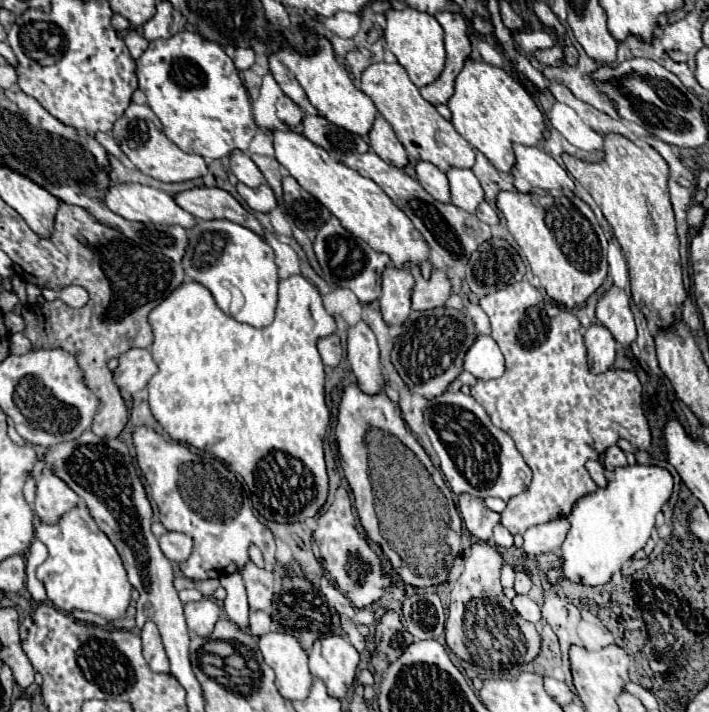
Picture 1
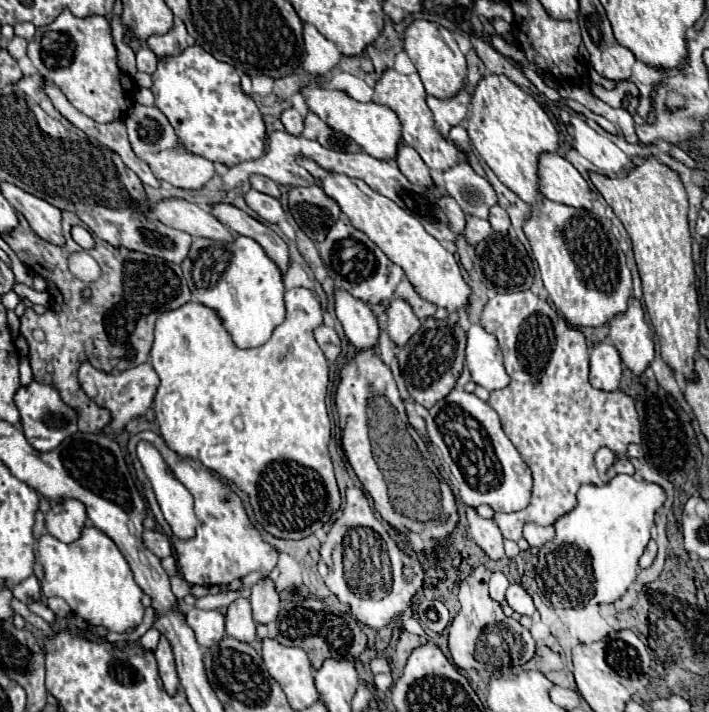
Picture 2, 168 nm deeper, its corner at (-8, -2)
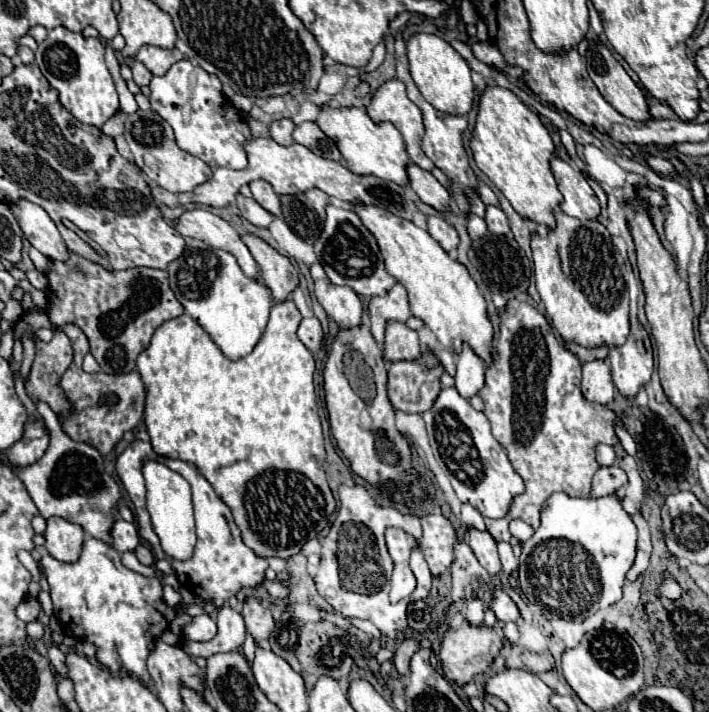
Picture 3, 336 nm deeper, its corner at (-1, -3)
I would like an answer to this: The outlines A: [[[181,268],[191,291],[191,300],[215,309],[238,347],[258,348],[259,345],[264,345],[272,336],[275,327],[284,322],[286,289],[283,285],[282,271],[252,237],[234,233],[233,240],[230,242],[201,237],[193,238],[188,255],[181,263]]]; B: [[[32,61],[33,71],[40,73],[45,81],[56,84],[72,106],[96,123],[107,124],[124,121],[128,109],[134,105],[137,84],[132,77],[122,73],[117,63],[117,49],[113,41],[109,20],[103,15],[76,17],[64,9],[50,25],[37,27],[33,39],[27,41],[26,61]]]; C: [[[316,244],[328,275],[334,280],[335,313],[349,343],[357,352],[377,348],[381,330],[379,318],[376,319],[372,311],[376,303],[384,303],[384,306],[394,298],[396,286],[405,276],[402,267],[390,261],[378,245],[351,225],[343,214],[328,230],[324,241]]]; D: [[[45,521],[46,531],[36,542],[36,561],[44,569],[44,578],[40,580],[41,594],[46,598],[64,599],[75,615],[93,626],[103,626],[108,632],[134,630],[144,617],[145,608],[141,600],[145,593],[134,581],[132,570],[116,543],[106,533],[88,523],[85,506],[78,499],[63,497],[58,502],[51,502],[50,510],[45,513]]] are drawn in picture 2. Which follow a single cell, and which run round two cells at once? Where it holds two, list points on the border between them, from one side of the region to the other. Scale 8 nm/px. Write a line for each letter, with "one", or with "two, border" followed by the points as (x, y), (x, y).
A: one
B: one
C: two, border (336, 289), (349, 292), (372, 308)
D: two, border (88, 523), (80, 530), (79, 536), (71, 542), (59, 540), (45, 531)

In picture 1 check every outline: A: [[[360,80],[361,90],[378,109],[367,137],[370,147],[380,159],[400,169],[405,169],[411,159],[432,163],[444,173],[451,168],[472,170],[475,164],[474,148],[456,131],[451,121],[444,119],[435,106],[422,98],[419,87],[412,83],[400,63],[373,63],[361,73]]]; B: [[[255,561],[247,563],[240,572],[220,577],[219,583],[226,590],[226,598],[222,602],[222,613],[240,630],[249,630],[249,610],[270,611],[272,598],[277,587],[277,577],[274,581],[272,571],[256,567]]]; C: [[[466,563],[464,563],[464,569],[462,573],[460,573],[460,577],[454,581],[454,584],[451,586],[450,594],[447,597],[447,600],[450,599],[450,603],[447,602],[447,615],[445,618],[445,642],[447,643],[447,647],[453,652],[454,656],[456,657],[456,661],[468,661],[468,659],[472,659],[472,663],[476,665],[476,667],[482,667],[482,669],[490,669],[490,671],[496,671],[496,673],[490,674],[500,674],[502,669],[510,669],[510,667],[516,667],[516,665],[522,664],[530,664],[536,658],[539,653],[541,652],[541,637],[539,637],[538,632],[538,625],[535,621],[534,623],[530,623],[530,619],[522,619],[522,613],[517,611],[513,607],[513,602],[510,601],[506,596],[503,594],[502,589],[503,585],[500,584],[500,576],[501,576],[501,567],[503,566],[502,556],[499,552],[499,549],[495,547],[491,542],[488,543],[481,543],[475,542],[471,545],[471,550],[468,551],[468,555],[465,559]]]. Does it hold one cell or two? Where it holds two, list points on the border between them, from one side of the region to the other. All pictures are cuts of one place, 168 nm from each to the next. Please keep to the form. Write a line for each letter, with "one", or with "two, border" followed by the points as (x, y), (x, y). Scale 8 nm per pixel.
A: two, border (378, 114), (388, 123), (410, 158)
B: two, border (240, 572), (245, 591), (249, 609)
C: one

